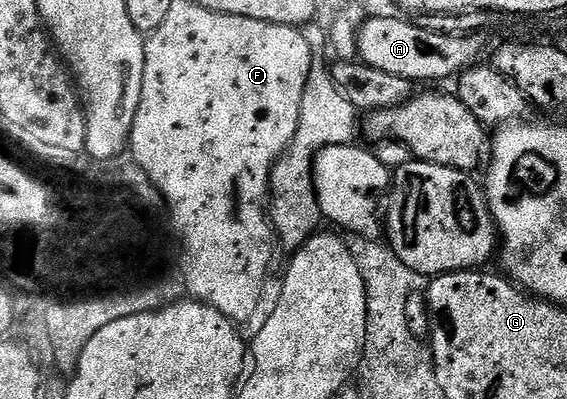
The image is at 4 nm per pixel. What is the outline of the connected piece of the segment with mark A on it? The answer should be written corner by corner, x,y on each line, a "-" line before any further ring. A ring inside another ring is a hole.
370,16
365,21
357,34
360,60
371,67
379,67
379,71
388,71
390,75
399,75
399,79
414,83
441,81
444,77
453,79
469,66
478,64
480,57
477,56
481,53
480,36
427,31
412,20
401,17

